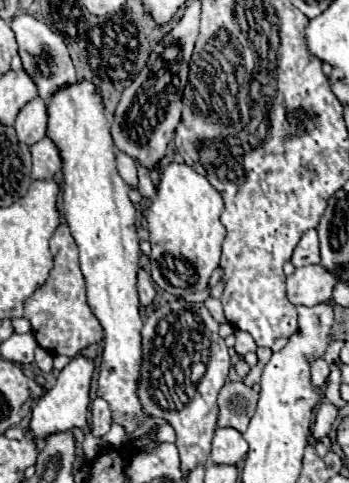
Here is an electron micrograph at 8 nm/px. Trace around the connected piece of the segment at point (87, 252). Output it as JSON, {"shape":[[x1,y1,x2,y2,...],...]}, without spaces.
{"shape":[[77,82,73,86,61,88,53,98,47,102,47,136,61,146,61,160,63,160,63,208,65,220,71,228,71,234,79,248,81,272,87,282,87,302,93,308,93,314,101,322,105,330,105,348,103,348,103,362,97,380,97,396,109,402,111,414,115,422,119,422,127,432,133,432,135,426,145,420,141,414,141,404,135,394,137,390,137,374,141,366,141,314,139,314,139,298,135,276,139,270,139,238,135,232,135,206,129,200,127,192,129,186,117,174,115,168,115,148,109,134,109,122,103,114,101,98,95,92,91,82]]}

